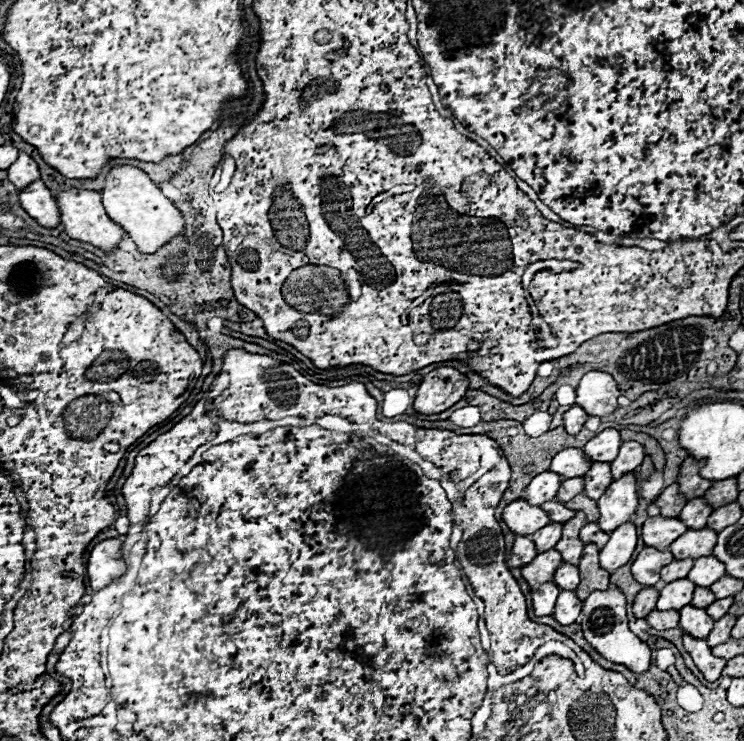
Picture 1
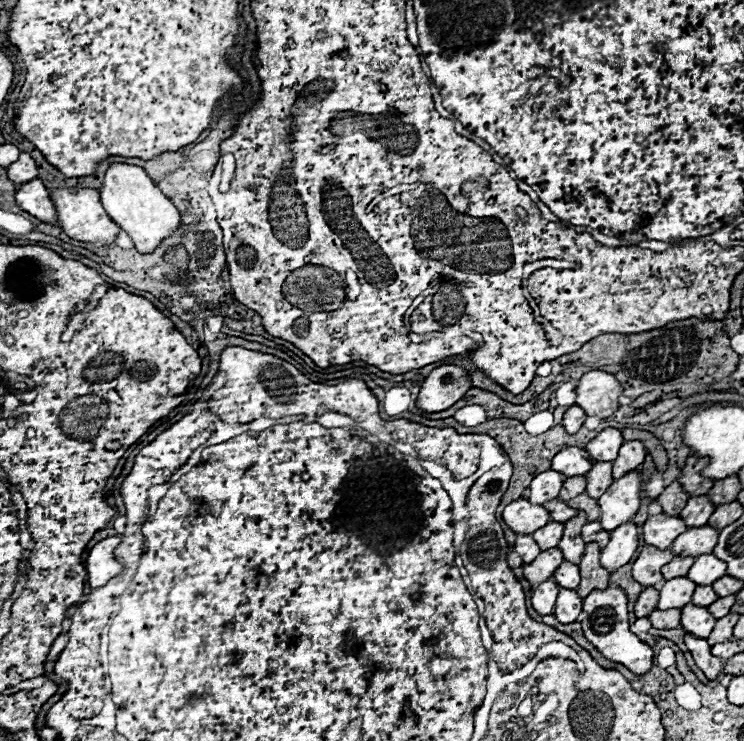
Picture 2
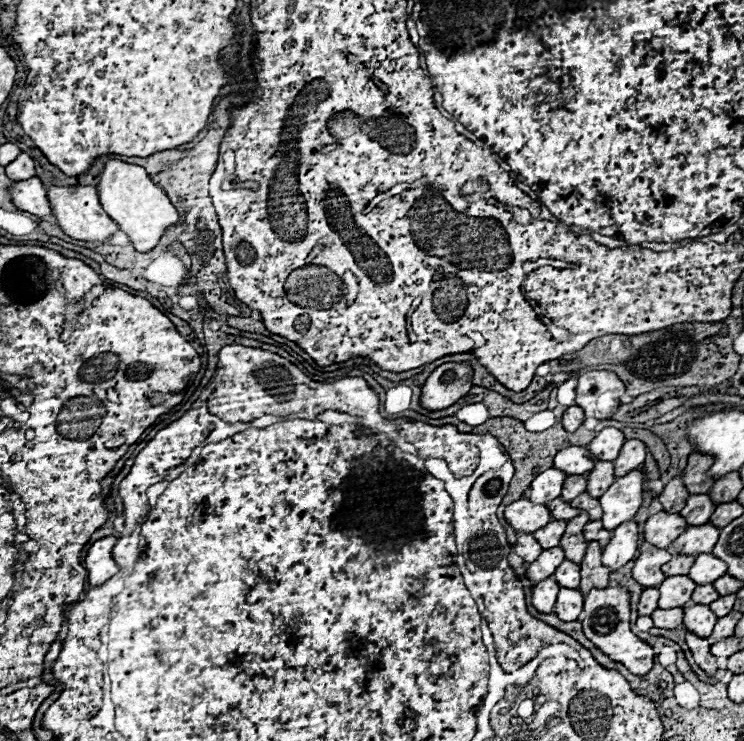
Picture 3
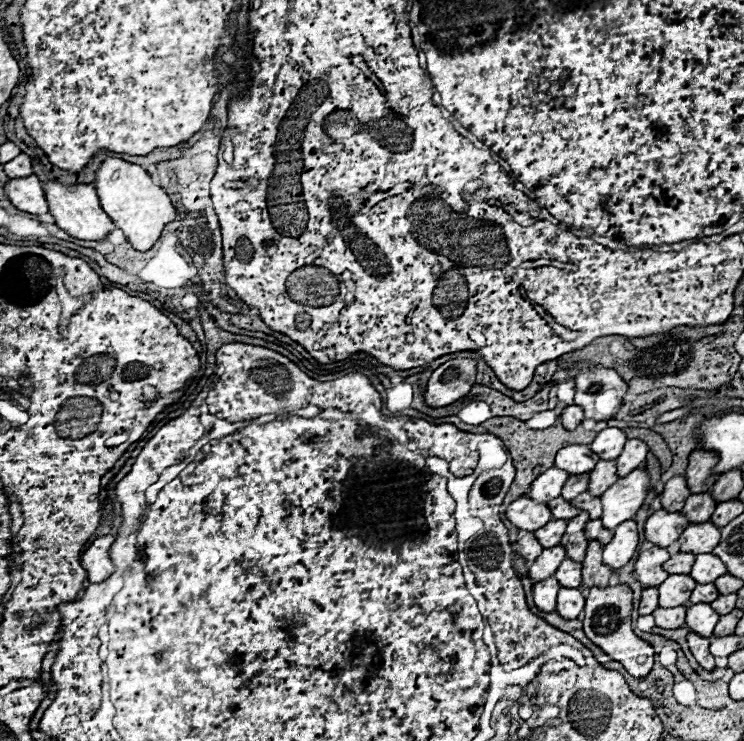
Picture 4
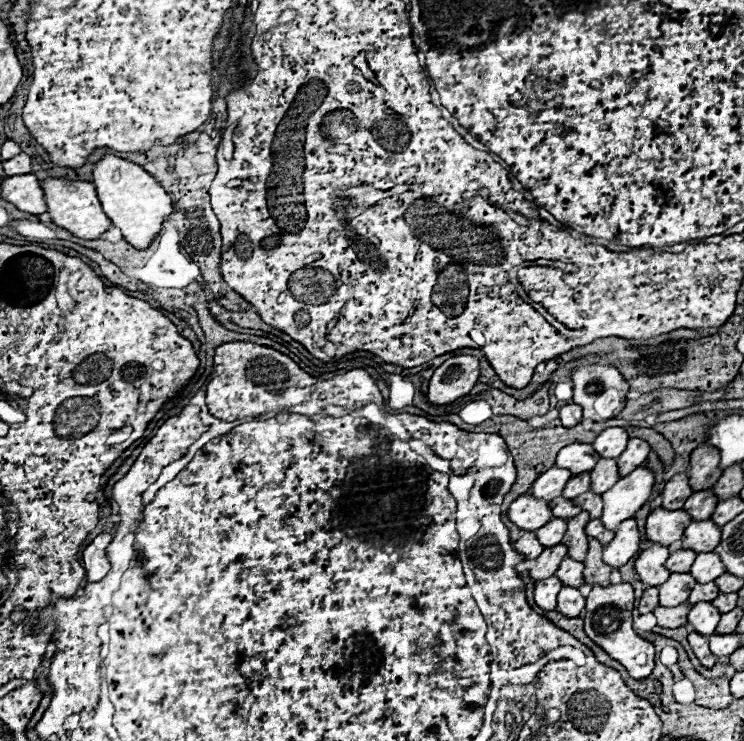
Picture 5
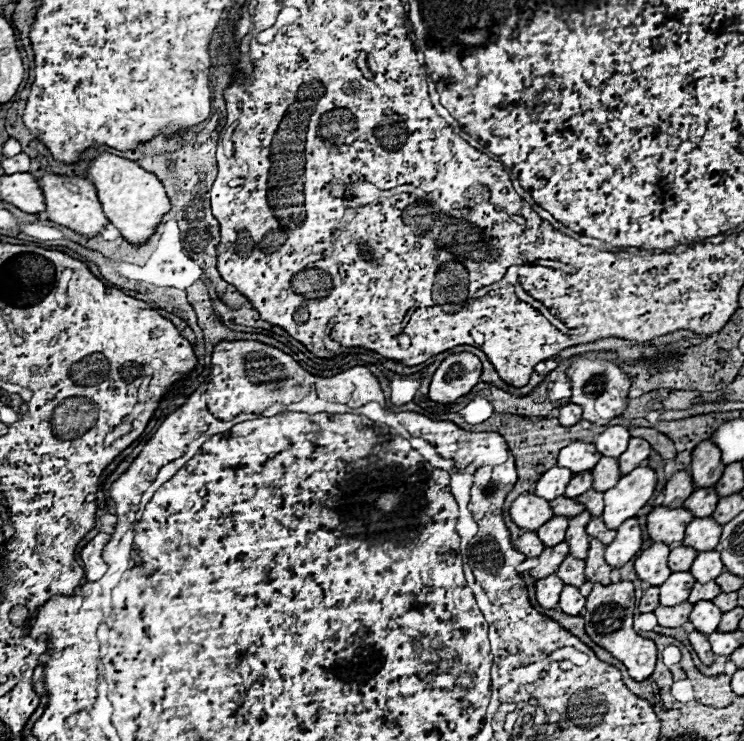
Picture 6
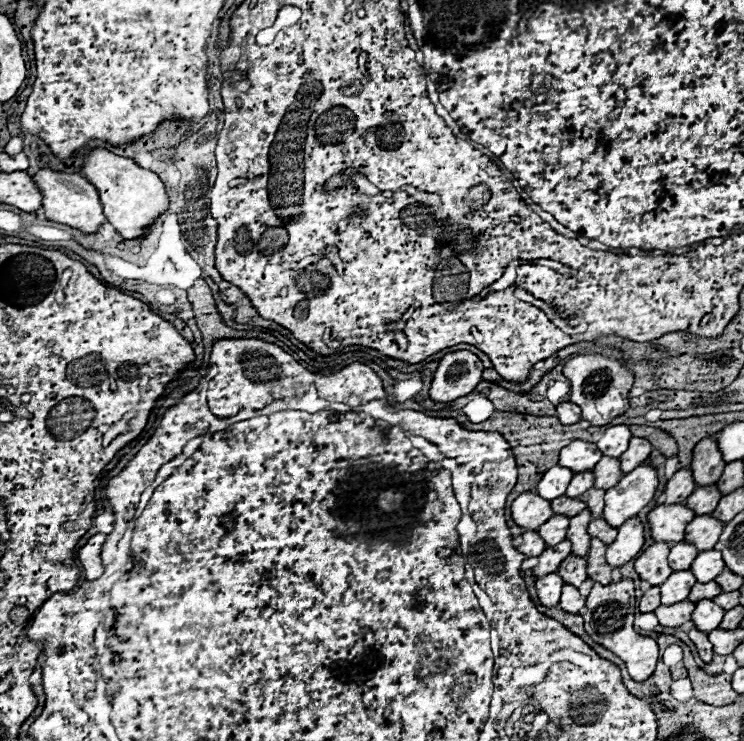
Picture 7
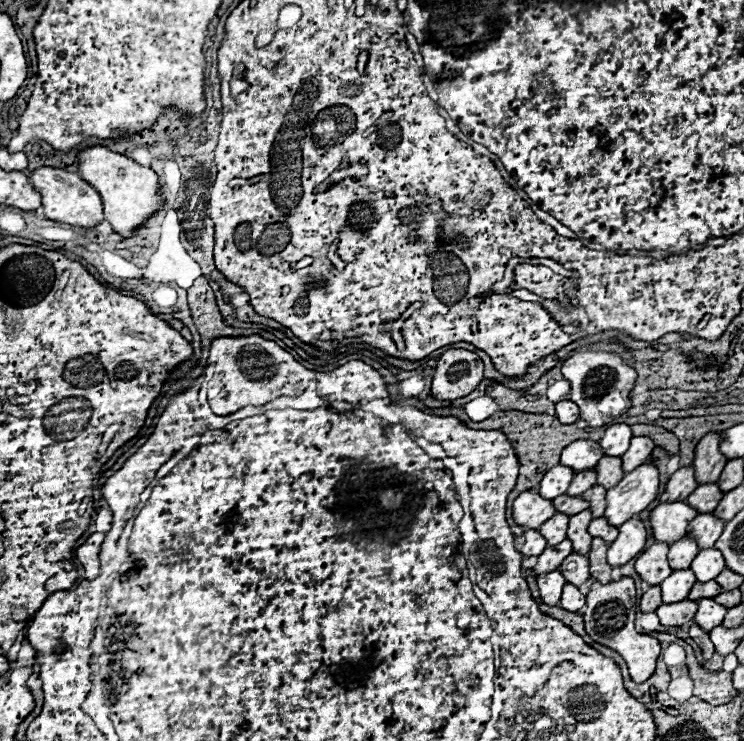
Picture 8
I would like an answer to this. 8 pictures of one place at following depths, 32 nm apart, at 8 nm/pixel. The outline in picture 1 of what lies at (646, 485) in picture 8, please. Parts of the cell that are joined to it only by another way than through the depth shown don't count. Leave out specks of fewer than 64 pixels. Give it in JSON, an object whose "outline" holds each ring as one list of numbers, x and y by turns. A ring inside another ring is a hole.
{"outline":[[624,474,614,480,610,488,598,500,600,526,604,532,612,532,620,524,628,522,638,508,638,480,636,474]]}

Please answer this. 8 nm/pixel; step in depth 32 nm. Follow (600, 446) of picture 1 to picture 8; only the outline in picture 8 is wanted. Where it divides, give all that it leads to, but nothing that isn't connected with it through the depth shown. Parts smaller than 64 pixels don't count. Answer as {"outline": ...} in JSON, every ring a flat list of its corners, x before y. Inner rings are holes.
{"outline":[[612,424,604,432,604,438,600,440,600,446,604,448,604,452,608,456,620,456,620,454,624,454,624,450,628,450,632,436,634,434,632,434,628,424]]}

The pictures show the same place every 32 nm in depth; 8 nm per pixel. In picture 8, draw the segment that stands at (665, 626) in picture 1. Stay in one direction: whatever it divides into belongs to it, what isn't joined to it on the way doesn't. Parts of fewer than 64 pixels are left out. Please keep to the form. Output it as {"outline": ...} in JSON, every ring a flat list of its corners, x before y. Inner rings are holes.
{"outline":[[682,600,674,604,662,604,656,614,664,626,682,626,694,618,698,604,692,600]]}

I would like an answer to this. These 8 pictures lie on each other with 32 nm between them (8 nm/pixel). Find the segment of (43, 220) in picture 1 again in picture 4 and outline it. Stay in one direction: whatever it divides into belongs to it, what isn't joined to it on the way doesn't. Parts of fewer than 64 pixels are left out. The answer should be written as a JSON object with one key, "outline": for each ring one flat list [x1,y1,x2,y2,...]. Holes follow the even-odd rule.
{"outline":[[34,174,28,178,10,178,4,186,4,194,22,212,36,216,48,212,42,182]]}

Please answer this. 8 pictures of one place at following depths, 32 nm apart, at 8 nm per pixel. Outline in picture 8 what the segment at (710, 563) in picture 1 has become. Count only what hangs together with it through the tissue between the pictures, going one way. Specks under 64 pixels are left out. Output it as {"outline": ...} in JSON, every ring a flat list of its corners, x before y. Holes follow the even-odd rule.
{"outline":[[708,548,708,550,698,552,698,556,692,560,690,568,696,574,698,582,708,582,708,580,714,580,726,566,724,566,724,558,722,558,720,550]]}

